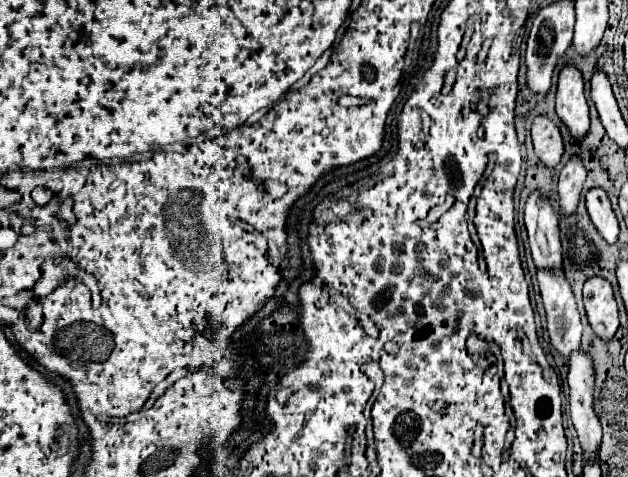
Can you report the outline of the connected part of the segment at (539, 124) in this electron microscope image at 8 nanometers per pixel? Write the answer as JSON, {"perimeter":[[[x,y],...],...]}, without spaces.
{"perimeter":[[[542,115],[534,119],[532,143],[534,143],[534,153],[548,169],[554,169],[562,161],[564,143],[562,143],[558,127],[550,119],[546,119]]]}

